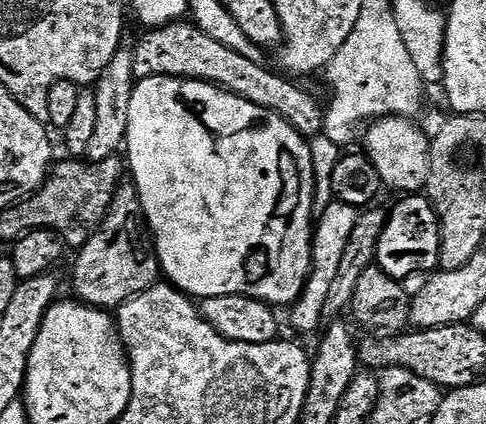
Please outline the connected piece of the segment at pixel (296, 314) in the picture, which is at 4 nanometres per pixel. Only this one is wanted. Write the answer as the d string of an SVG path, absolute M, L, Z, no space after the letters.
M334 199L327 211L318 216L313 230L313 270L309 273L309 282L301 293L301 298L293 304L289 321L301 333L316 334L321 329L323 306L326 304L327 295L330 294L331 283L338 274L339 263L342 262L343 251L347 248L348 240L355 229L359 216L359 209L349 206L345 202Z

